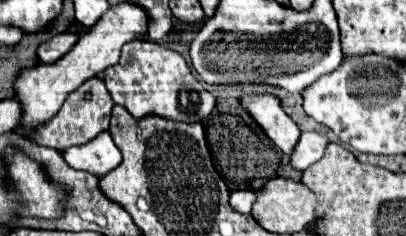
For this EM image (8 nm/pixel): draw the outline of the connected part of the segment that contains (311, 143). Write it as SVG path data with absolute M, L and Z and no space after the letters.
M302 132L296 148L292 150L292 156L290 156L290 164L296 168L296 170L306 170L308 166L312 166L318 158L322 158L324 154L324 148L328 144L328 138L318 134L318 132Z

